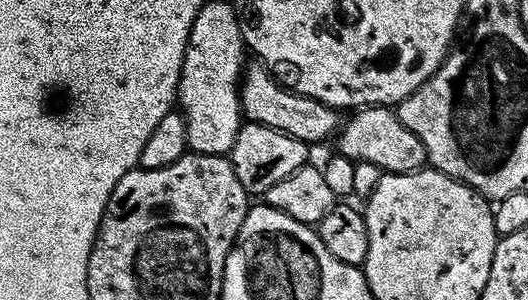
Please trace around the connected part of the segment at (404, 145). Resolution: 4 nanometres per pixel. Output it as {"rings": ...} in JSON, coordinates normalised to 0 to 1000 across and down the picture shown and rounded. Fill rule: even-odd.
{"rings":[[[689,353],[667,387],[672,390],[648,417],[646,437],[638,453],[638,470],[642,467],[642,493],[638,500],[644,517],[661,523],[663,533],[705,543],[723,560],[727,577],[790,573],[809,547],[805,487],[797,473],[797,460],[790,460],[790,447],[782,447],[782,433],[775,433],[775,420],[767,420],[759,407],[754,370],[742,367],[733,353]]]}

